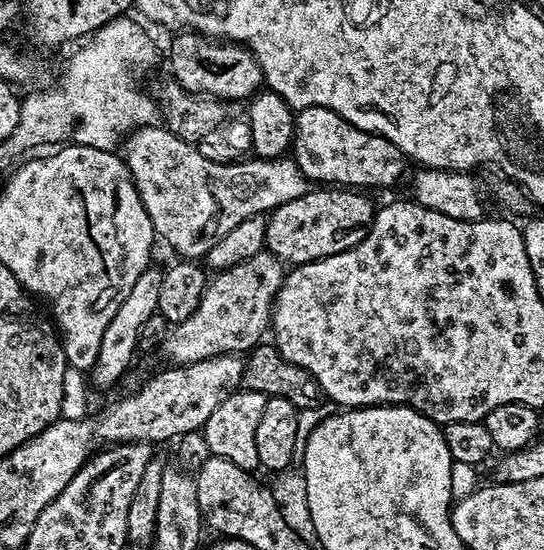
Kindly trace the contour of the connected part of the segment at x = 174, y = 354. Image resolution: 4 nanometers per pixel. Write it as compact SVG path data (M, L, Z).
M269 251L257 253L252 255L252 259L244 259L244 263L215 272L209 278L196 311L168 330L160 353L170 360L167 362L171 366L196 363L225 353L249 353L271 328L274 297L280 291L283 276L283 262Z

